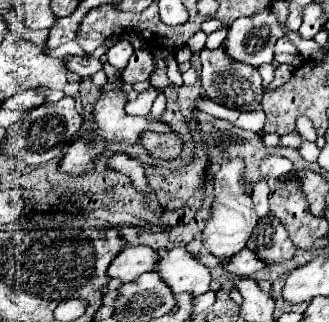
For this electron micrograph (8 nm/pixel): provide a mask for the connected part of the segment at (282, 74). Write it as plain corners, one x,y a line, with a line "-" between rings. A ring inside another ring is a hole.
288,64
279,65
275,70
273,81
271,82
271,84
268,85
268,90
273,91
277,87
287,83
291,78
294,70
295,70
294,67
291,65

